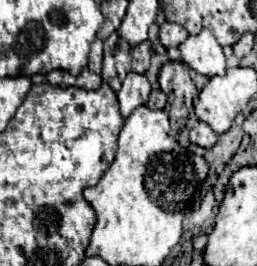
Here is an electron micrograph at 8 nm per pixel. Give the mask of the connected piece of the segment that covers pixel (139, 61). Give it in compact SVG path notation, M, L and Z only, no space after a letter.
M144 41L132 49L132 71L134 73L146 73L150 67L150 55L152 55L152 45L150 41Z

